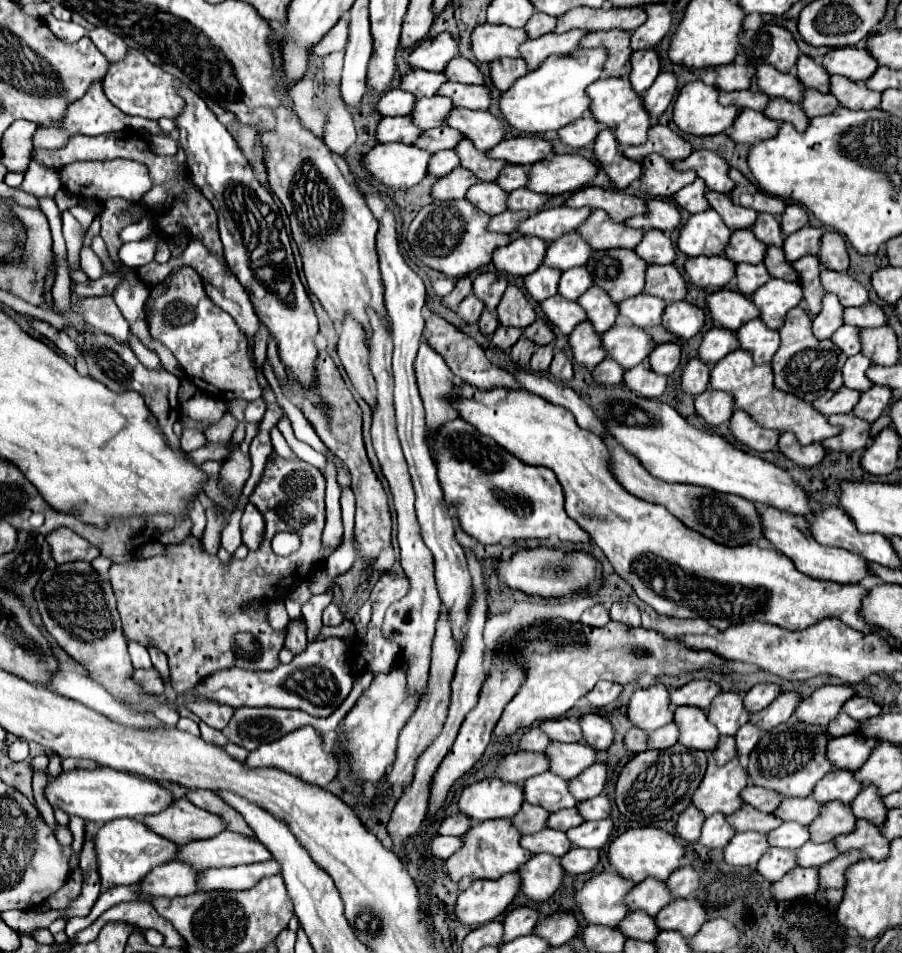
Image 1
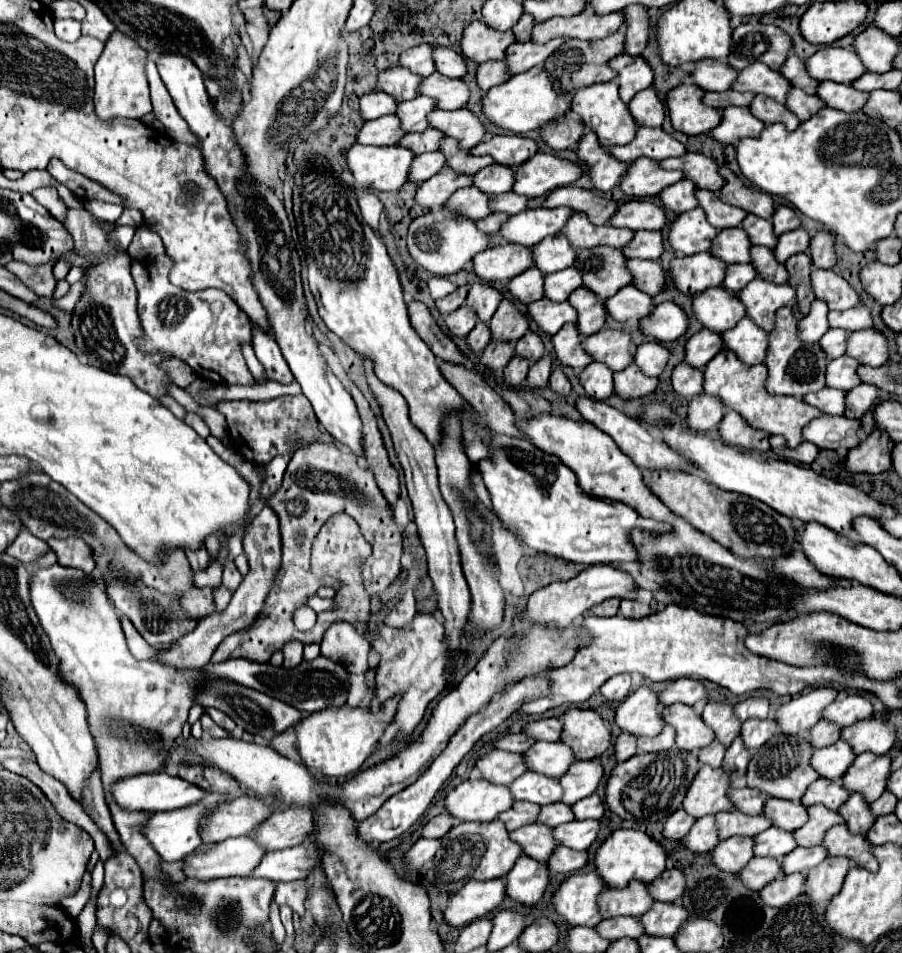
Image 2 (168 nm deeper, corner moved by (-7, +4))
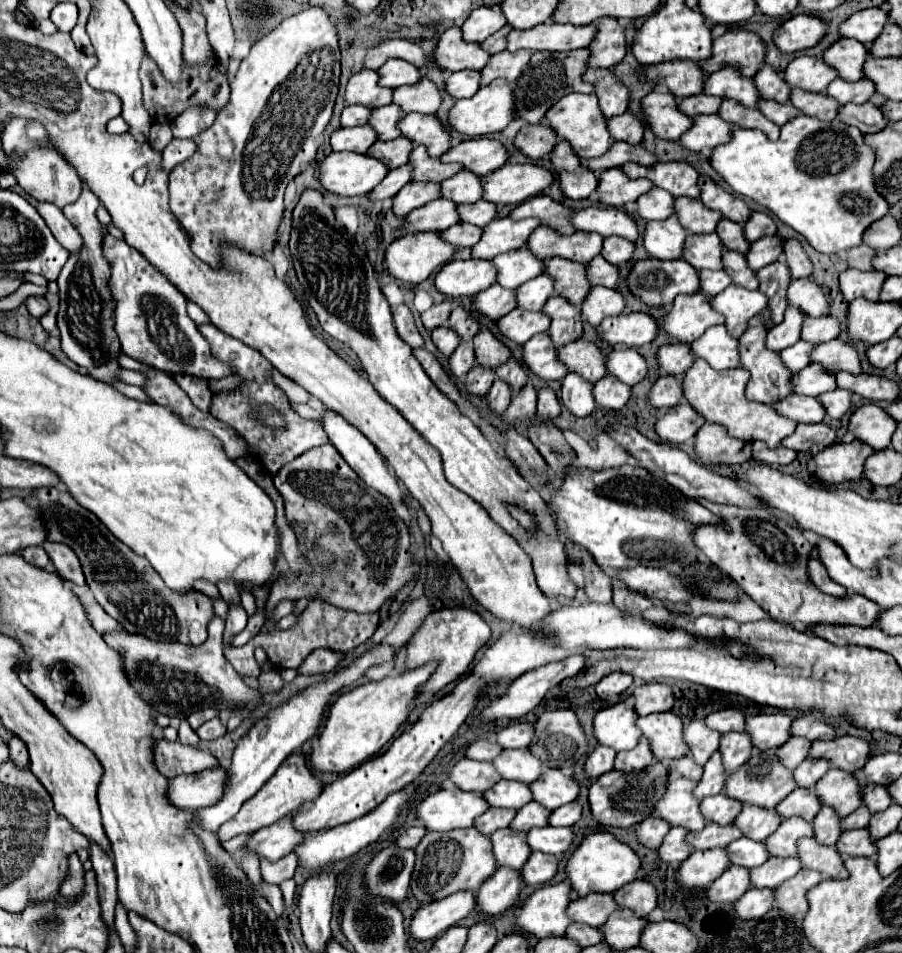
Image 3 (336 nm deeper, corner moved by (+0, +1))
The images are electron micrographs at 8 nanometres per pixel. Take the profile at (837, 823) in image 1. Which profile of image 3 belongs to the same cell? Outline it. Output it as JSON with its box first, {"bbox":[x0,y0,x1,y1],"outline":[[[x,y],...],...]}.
{"bbox":[765,817,813,857],"outline":[[[797,817],[783,819],[777,831],[765,839],[767,853],[771,857],[795,857],[795,843],[799,837],[813,837],[813,825]]]}

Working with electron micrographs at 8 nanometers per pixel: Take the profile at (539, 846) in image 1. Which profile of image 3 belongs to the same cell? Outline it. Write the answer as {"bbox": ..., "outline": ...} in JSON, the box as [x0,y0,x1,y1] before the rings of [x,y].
{"bbox":[489,829,529,871],"outline":[[[499,829],[489,839],[493,843],[493,855],[497,867],[509,867],[519,871],[529,859],[529,847],[525,847],[527,833],[515,833],[513,829]]]}

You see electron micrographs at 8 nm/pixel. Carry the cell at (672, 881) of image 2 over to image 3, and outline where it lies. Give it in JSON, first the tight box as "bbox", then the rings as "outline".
{"bbox":[613,879,657,917],"outline":[[[635,879],[619,891],[613,891],[613,899],[621,909],[631,909],[637,917],[645,917],[657,907],[657,891],[643,879]]]}

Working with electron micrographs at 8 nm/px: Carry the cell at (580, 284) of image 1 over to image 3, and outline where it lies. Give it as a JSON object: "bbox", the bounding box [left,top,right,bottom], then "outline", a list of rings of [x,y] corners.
{"bbox":[517,273,553,311],"outline":[[[543,273],[517,289],[517,307],[525,311],[541,311],[551,295],[553,295],[553,279],[549,279]]]}

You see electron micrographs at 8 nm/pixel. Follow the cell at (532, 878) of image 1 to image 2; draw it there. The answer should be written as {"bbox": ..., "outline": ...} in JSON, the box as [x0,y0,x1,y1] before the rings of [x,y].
{"bbox":[506,856,550,906],"outline":[[[520,856],[506,876],[506,894],[516,902],[534,906],[542,900],[548,880],[550,870],[546,862],[532,860],[530,856]]]}

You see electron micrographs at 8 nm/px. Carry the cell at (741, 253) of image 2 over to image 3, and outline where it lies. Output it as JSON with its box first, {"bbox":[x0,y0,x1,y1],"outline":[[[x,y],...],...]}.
{"bbox":[683,233,723,271],"outline":[[[717,233],[709,235],[689,235],[683,247],[683,259],[693,265],[697,271],[701,269],[723,269],[721,255],[723,255],[721,239]]]}

